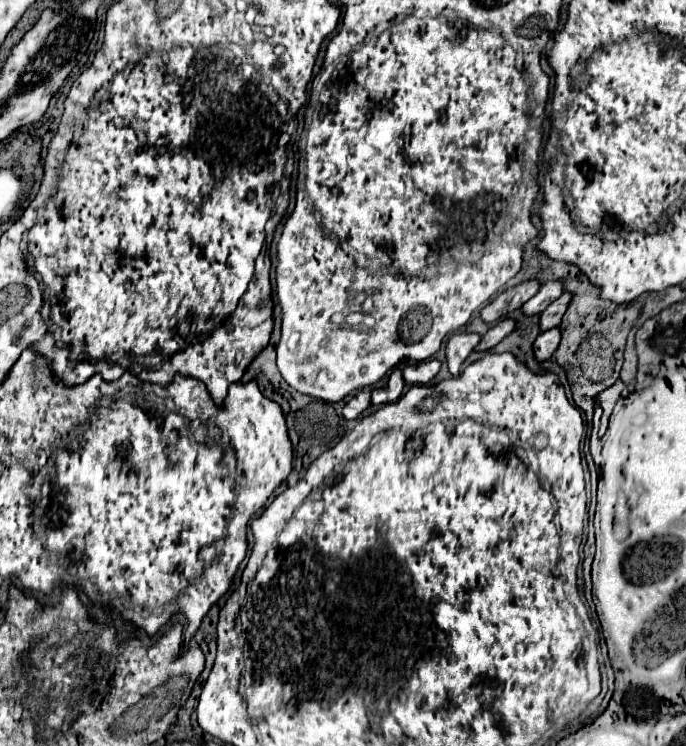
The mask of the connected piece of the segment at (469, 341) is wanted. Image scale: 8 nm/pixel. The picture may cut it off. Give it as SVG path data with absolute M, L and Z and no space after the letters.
M456 333L448 339L448 343L446 343L446 363L448 363L448 371L454 377L458 375L460 365L472 353L472 349L476 347L478 341L480 341L480 335L476 335L476 333Z

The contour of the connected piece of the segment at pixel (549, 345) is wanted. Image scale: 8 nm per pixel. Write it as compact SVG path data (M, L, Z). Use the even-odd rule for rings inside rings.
M548 329L544 333L540 333L534 341L534 357L536 361L546 361L554 355L554 351L558 349L558 343L560 343L560 329Z

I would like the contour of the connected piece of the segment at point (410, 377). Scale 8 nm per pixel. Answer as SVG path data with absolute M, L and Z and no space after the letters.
M430 359L430 361L422 361L416 365L408 365L402 369L404 375L404 383L406 385L426 385L430 383L436 373L440 369L440 361L438 359Z

